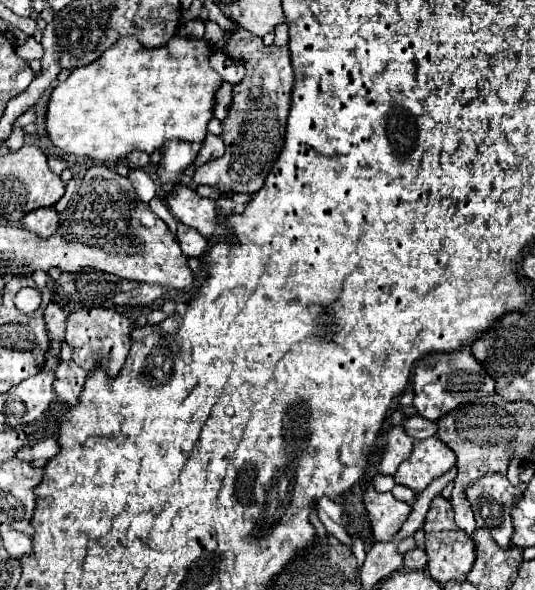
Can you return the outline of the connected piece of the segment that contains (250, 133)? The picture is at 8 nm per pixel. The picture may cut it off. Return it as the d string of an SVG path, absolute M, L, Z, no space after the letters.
M236 26L236 32L230 34L224 50L246 66L246 78L234 86L234 100L228 110L228 118L222 122L226 154L218 160L202 164L202 168L194 174L194 182L216 186L228 194L256 194L264 186L264 180L284 146L294 72L288 48L264 46L258 36L246 34L240 26Z

